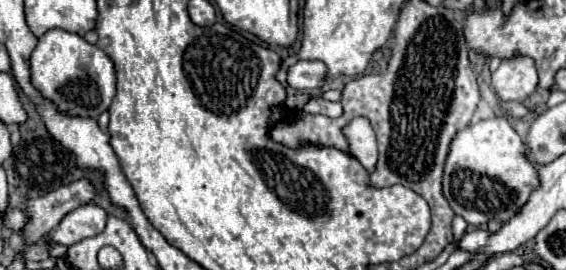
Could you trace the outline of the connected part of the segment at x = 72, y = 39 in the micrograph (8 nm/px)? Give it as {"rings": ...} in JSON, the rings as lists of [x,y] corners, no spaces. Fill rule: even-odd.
{"rings":[[[51,29],[39,37],[39,43],[31,55],[31,81],[45,99],[51,99],[59,107],[59,111],[95,119],[109,109],[117,87],[111,57],[97,45],[87,43],[81,35],[63,29]],[[67,85],[73,85],[73,91],[63,91]]]}

